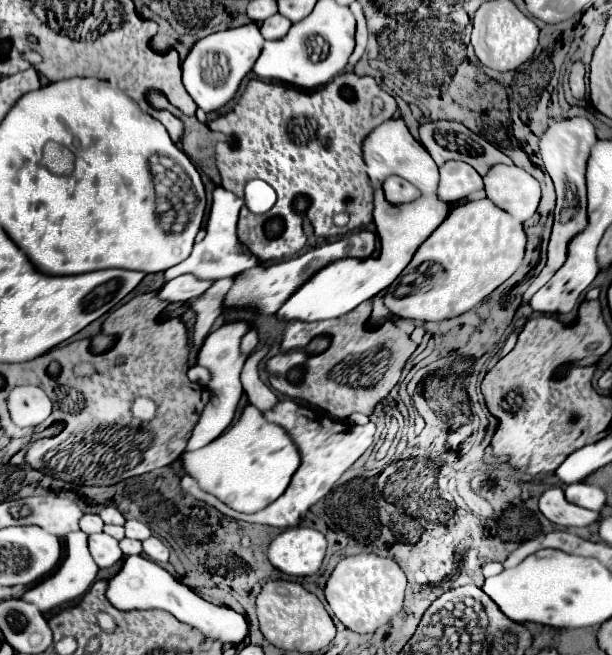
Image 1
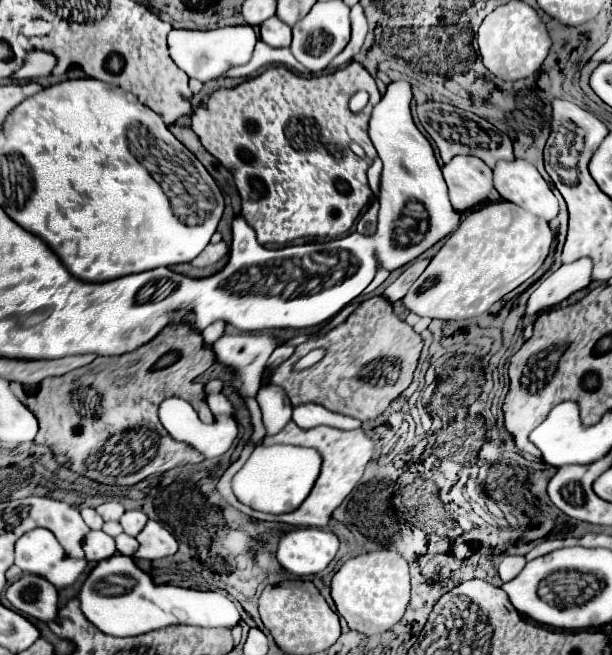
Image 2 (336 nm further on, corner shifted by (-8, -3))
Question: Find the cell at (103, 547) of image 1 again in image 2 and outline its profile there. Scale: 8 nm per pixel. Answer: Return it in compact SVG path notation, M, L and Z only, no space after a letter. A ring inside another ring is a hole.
M90 530L84 538L84 552L86 552L86 560L92 560L92 562L106 560L116 554L114 538L102 530Z

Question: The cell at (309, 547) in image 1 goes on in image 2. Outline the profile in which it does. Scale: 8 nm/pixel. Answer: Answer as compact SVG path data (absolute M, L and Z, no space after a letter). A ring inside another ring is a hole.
M296 528L280 538L278 562L296 576L322 572L338 552L338 538L322 528Z

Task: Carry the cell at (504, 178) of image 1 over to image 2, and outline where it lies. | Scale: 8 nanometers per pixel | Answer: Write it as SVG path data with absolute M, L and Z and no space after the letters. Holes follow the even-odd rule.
M526 160L498 162L494 168L494 188L508 202L514 202L544 220L558 214L558 200L534 164Z

